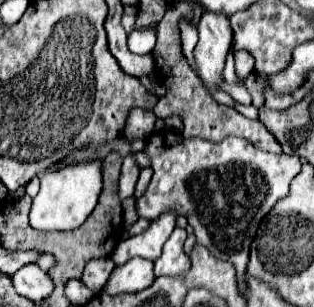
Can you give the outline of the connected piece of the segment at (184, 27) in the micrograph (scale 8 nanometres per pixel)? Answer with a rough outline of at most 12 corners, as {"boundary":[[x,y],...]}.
{"boundary":[[180,21],[182,51],[194,67],[192,51],[198,31],[190,21]]}

